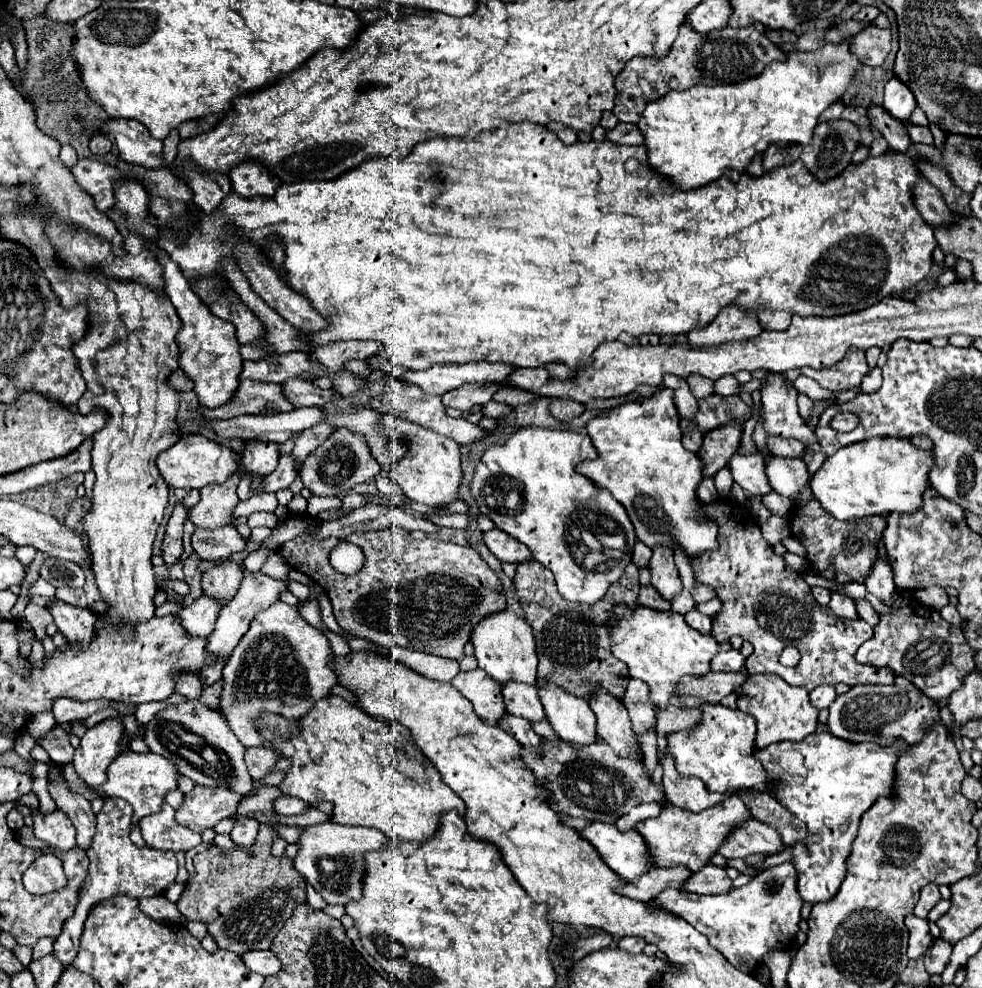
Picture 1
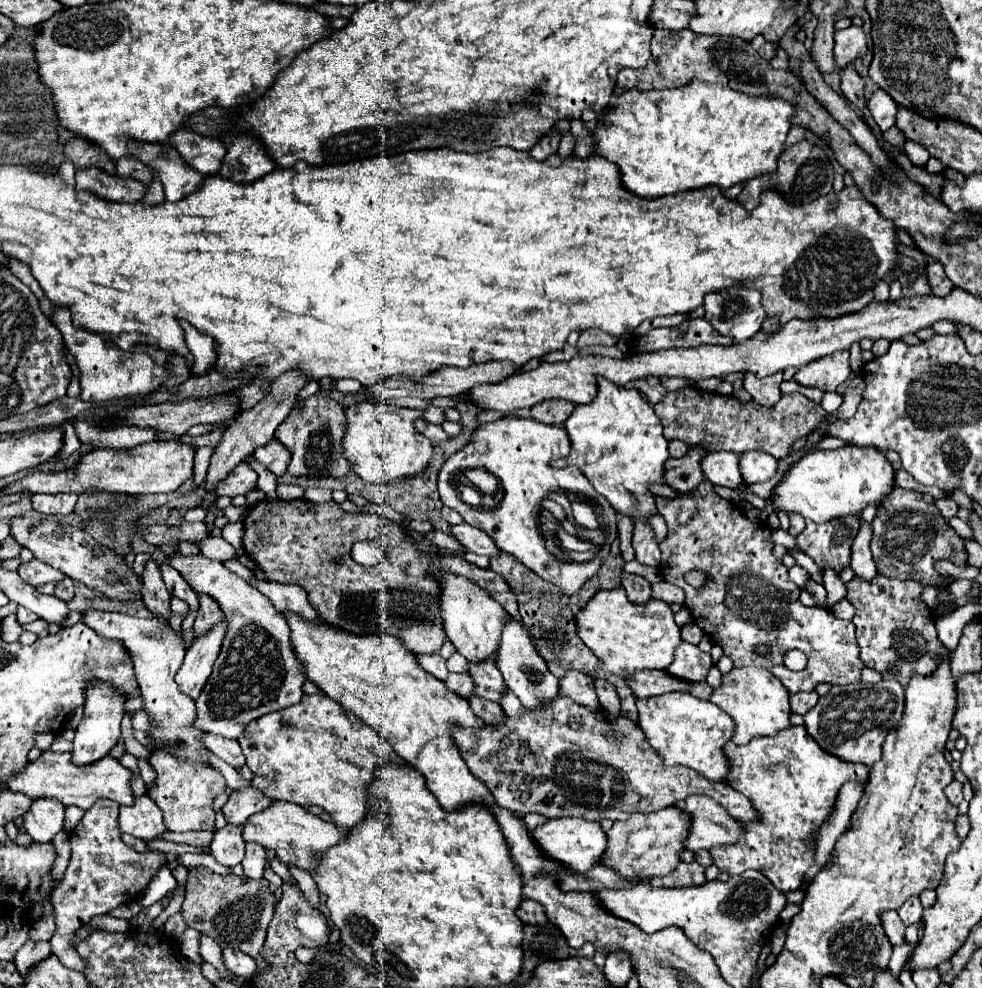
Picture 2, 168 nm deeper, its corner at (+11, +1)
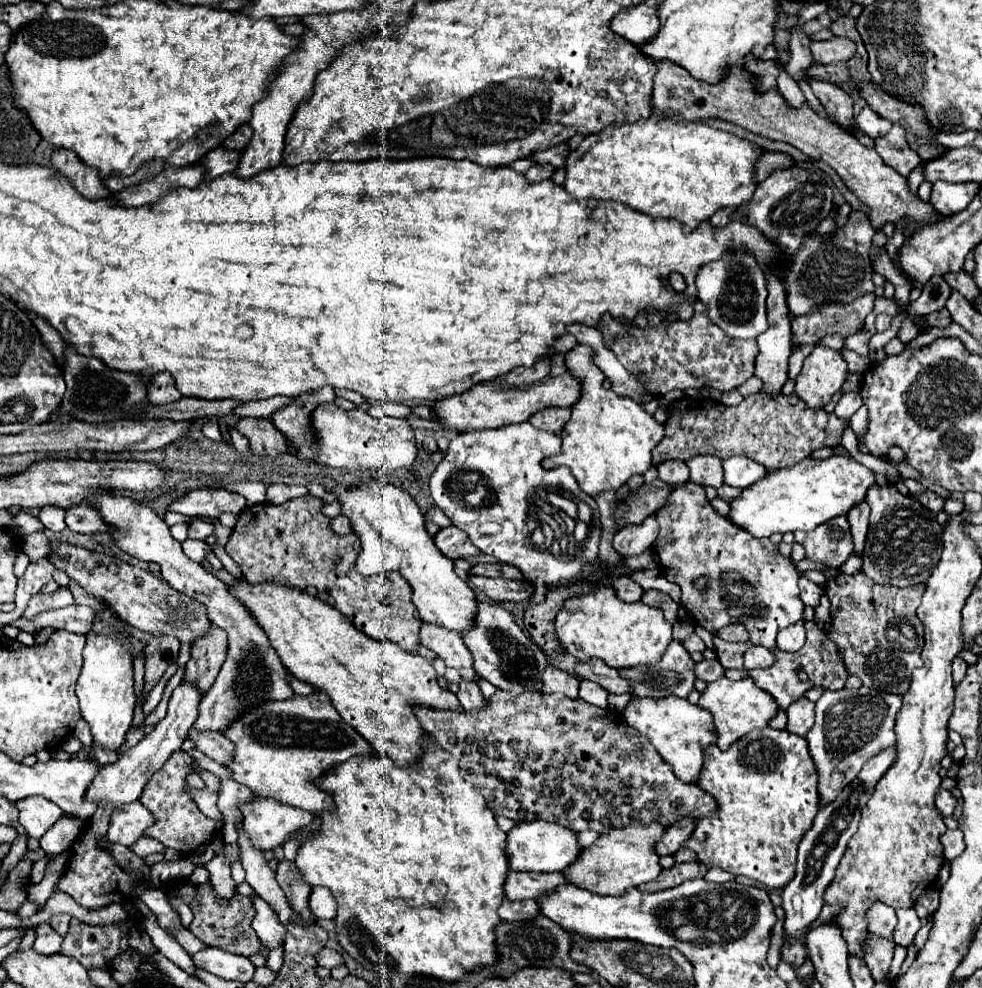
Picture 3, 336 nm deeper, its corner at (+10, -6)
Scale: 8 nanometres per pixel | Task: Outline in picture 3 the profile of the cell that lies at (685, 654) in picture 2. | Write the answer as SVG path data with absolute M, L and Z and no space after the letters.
M672 641L670 647L666 649L666 653L662 655L662 661L658 661L658 665L638 665L638 669L620 669L618 671L622 675L622 679L630 681L630 693L634 697L688 697L688 693L694 689L694 661L690 659L688 651L684 649L682 643Z

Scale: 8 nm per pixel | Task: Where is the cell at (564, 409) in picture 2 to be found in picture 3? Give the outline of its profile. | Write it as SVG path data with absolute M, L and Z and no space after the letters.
M550 407L534 413L530 417L530 423L536 429L544 429L550 433L560 433L562 427L566 425L566 419L570 419L570 409L568 407Z

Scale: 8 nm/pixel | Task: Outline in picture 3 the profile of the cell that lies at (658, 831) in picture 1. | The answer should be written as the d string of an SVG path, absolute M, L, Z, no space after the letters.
M660 823L654 825L628 825L626 829L614 829L614 833L600 835L590 847L582 849L582 857L570 865L570 869L562 871L566 881L598 893L598 895L622 895L630 887L638 887L642 883L654 881L662 867L658 863L658 855L654 851L654 843L664 835L666 827Z

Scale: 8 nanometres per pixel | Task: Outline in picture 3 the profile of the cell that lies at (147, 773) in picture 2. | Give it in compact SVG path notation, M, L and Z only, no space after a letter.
M194 685L176 687L170 701L168 701L166 717L154 727L154 731L150 735L144 735L138 745L122 751L118 755L116 763L102 765L84 797L90 799L92 803L96 803L98 807L110 803L116 809L130 803L130 801L136 801L140 797L144 785L152 777L152 773L162 769L162 765L170 759L170 753L178 751L182 747L182 743L186 741L188 729L194 725L194 721L198 717L198 703L200 703L200 693L198 693L198 689L194 689Z

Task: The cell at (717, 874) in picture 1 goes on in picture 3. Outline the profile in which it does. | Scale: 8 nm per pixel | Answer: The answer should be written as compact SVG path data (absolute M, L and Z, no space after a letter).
M676 863L670 869L662 871L662 877L658 877L658 881L650 881L646 885L640 885L640 891L662 891L662 889L670 889L676 887L688 879L700 879L704 877L708 871L706 865L702 863Z

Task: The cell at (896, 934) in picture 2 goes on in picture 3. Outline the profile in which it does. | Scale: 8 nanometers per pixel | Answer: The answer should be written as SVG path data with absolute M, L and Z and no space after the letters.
M874 903L866 911L866 919L868 919L870 933L892 939L892 931L894 931L894 923L896 923L896 913L892 907L888 907L884 903Z

